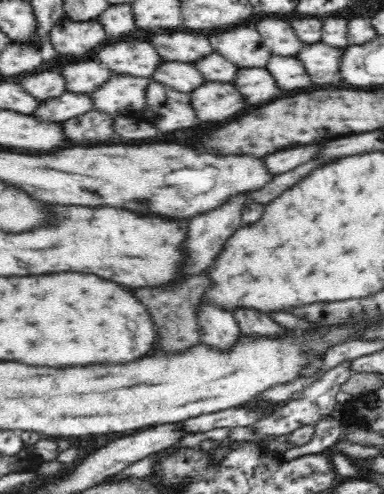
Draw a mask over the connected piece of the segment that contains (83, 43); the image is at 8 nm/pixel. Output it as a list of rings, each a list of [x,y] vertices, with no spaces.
[[[64,16],[49,32],[50,42],[59,55],[87,55],[107,43],[107,35],[98,20],[73,22]]]

